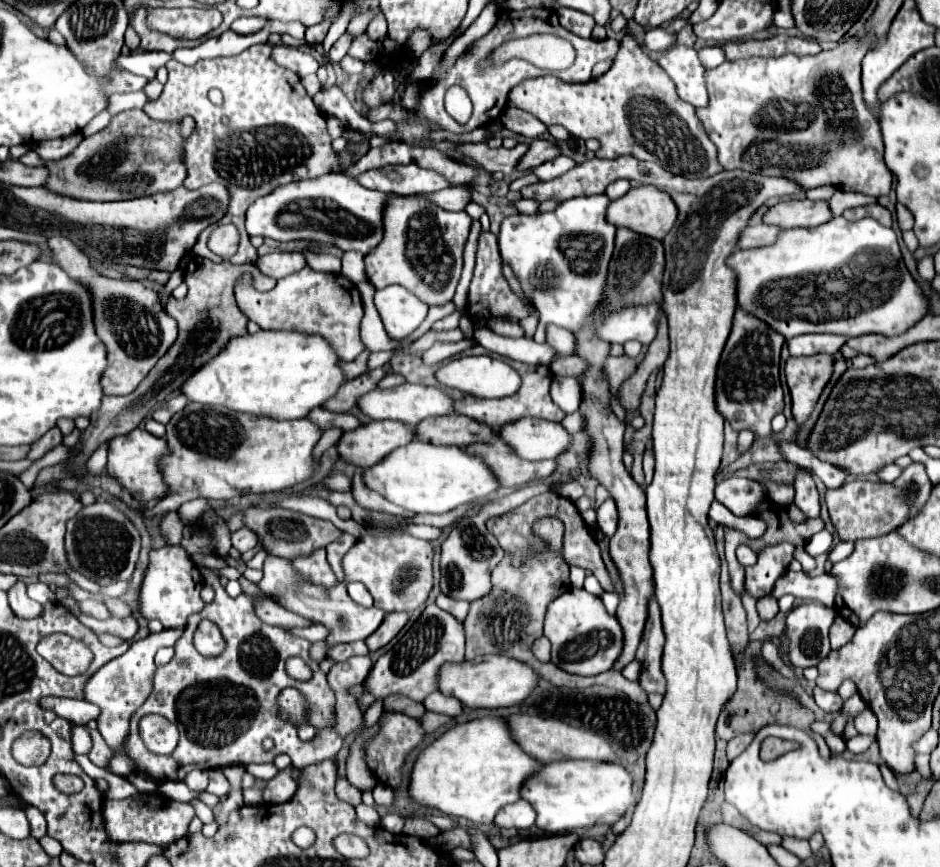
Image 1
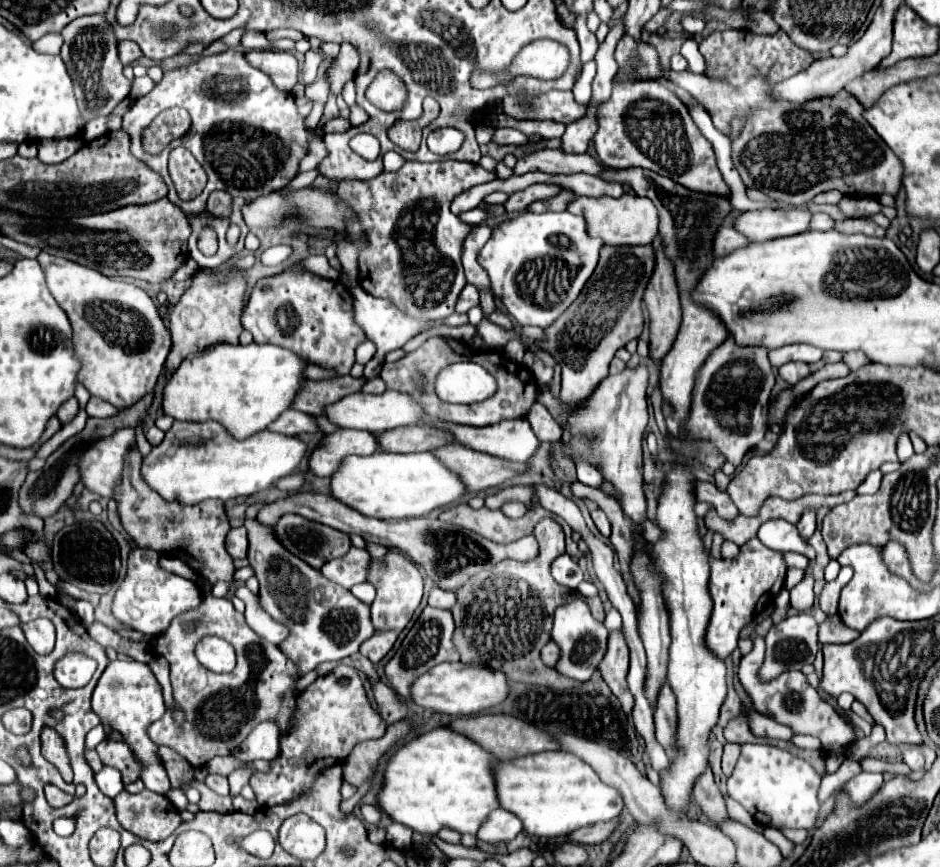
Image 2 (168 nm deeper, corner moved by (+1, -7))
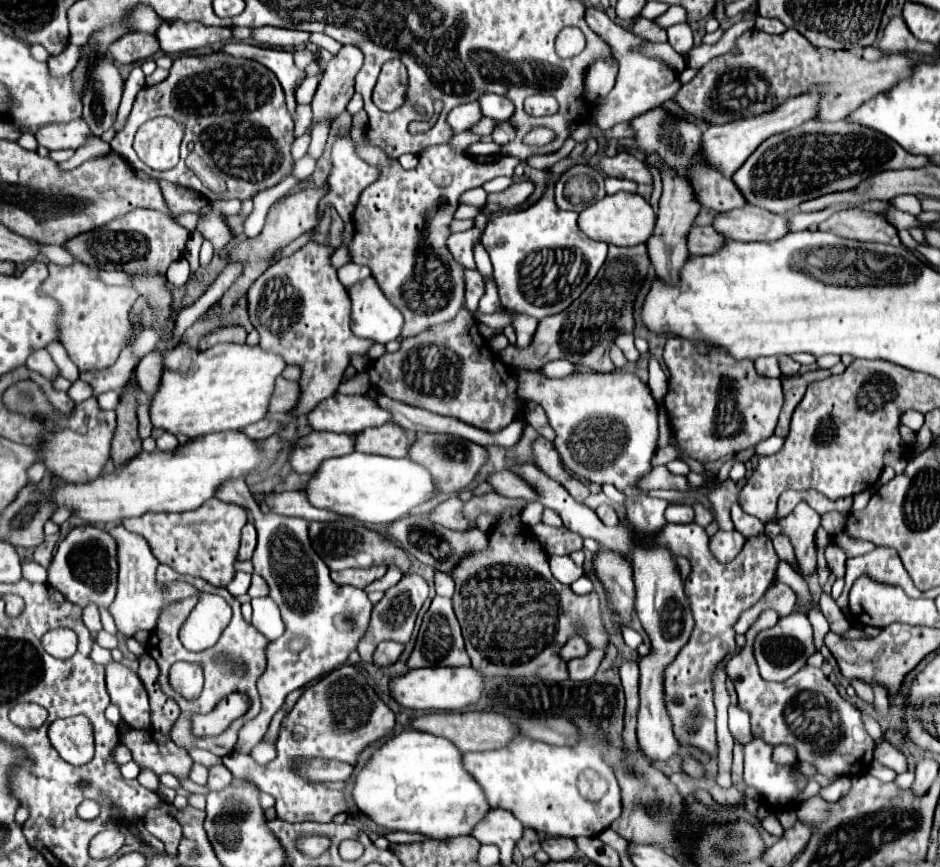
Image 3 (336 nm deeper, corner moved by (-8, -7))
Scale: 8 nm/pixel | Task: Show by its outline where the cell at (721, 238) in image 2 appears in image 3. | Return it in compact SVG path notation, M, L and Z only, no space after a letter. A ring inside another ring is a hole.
M694 226L688 234L688 252L694 256L714 254L724 246L724 236L718 234L712 226Z

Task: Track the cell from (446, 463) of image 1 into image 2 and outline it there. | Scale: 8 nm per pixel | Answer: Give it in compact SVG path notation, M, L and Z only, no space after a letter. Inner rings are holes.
M379 452L371 458L347 458L343 470L331 476L331 496L339 502L359 510L367 518L401 520L427 516L433 508L455 504L465 486L457 474L449 472L431 452L421 454L389 454Z

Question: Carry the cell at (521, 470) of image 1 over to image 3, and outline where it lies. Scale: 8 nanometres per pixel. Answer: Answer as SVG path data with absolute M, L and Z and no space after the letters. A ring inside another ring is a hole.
M418 434L416 446L408 450L408 456L414 462L428 466L428 470L432 470L432 476L436 478L436 486L440 486L440 492L446 492L446 494L460 492L466 486L470 486L470 482L474 482L474 478L478 476L480 468L488 462L486 448L474 442L468 442L468 440L462 440L462 438L452 438L444 434Z

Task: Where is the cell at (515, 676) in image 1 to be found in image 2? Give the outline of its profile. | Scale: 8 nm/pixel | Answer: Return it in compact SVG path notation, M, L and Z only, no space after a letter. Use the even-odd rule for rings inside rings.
M463 662L437 664L411 684L411 698L417 706L451 716L463 716L463 714L469 716L493 708L499 702L503 702L507 694L509 694L509 684L501 670L491 670L487 666L469 666Z

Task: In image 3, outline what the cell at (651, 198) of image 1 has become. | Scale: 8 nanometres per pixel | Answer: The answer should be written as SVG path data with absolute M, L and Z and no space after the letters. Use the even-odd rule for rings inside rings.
M618 192L612 196L604 196L602 200L596 200L586 210L582 210L582 214L578 216L578 226L592 240L602 240L614 246L636 246L644 244L654 234L656 212L640 194Z

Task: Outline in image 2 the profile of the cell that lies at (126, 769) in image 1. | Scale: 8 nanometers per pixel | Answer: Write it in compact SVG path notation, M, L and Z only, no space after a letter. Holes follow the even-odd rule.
M135 660L109 662L93 690L91 704L93 704L93 712L101 718L101 724L105 726L107 736L119 734L121 740L129 744L137 760L143 764L141 780L145 788L157 794L165 794L171 788L171 784L169 784L165 766L161 762L161 756L157 754L157 746L151 742L151 738L147 738L147 726L163 718L165 704L161 696L161 686L155 680L155 676L151 676L149 666L135 662Z

